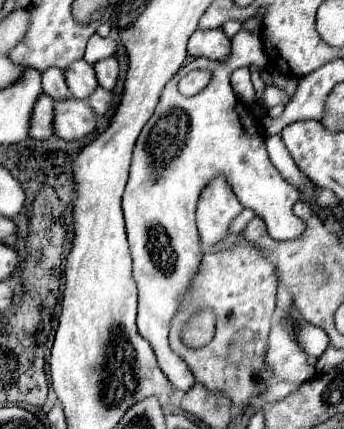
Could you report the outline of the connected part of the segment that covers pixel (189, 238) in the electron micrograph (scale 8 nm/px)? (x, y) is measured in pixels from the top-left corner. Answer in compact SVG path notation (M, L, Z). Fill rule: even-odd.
M245 30L237 32L231 42L233 50L225 62L195 58L185 64L163 88L155 114L137 138L129 180L123 192L123 214L129 252L133 258L133 280L139 290L137 328L139 334L151 342L163 374L181 392L187 392L195 384L195 378L185 360L171 350L169 328L171 318L179 308L179 300L203 260L201 238L195 224L195 210L203 188L213 178L223 176L239 202L245 208L253 208L257 216L267 222L269 236L275 240L293 240L305 230L301 218L297 218L291 210L301 198L301 192L297 186L289 186L289 182L271 164L265 150L265 136L259 130L257 120L249 112L247 104L237 104L239 98L229 82L231 74L241 66L255 66L257 70L267 66L263 42L259 36ZM197 69L209 70L213 74L211 84L195 96L179 94L179 78Z

